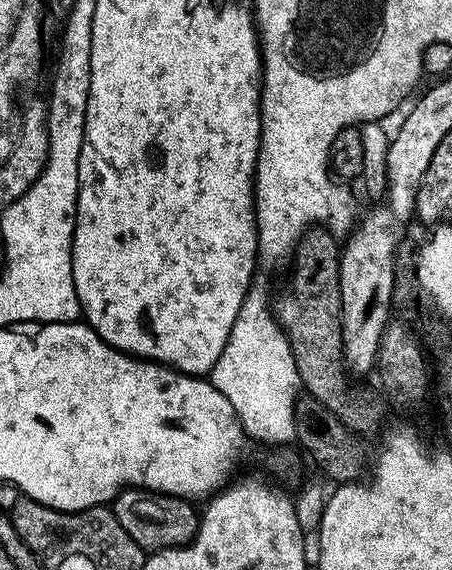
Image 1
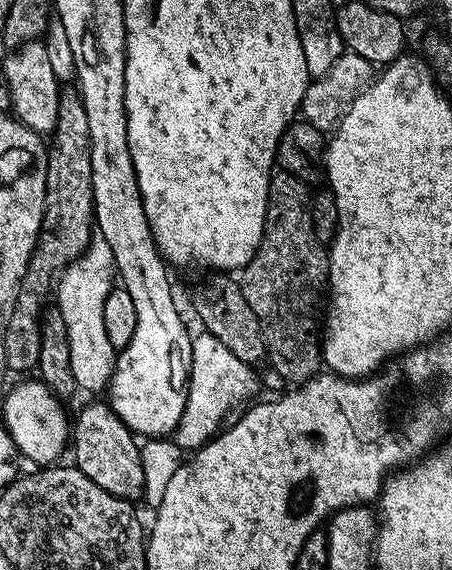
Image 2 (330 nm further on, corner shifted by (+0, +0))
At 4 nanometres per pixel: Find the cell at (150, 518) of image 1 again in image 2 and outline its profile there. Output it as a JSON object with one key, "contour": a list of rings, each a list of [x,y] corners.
{"contour":[[[107,403],[88,404],[74,416],[70,428],[70,452],[71,448],[76,455],[74,467],[82,470],[90,482],[102,486],[106,494],[114,494],[129,502],[136,502],[136,499],[139,501],[143,497],[141,445]]]}

